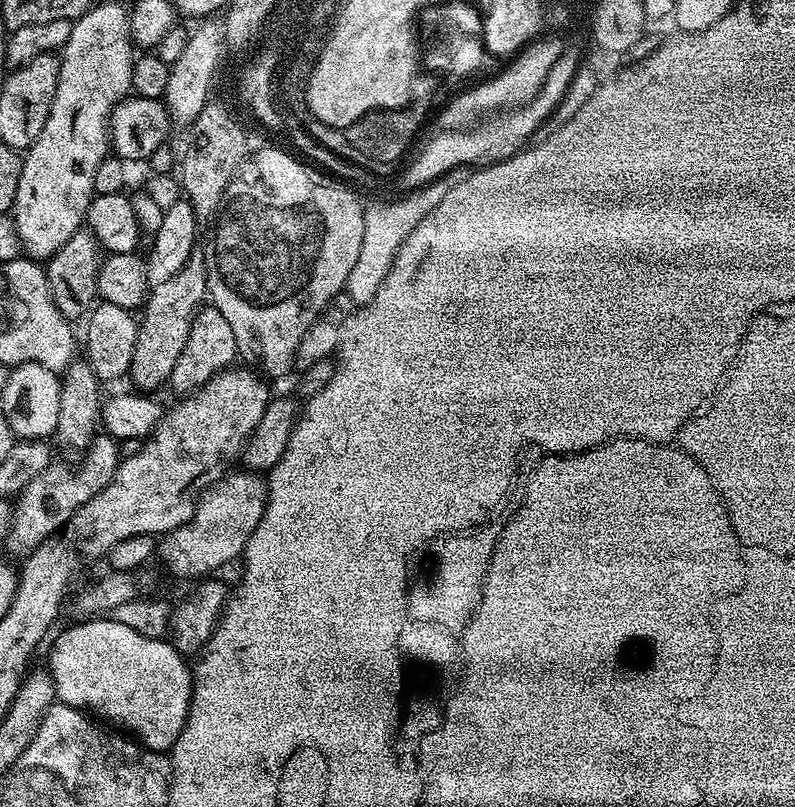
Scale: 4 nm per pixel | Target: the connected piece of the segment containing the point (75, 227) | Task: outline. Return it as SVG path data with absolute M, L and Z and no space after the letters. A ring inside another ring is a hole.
M100 4L89 8L86 14L82 14L73 23L70 30L69 40L63 46L59 53L60 69L58 70L58 86L54 90L54 102L50 106L50 114L46 118L46 126L42 126L42 134L38 134L35 142L23 153L22 156L22 174L18 178L18 194L12 203L11 217L16 221L16 229L18 230L18 238L20 239L21 249L31 259L37 262L47 261L48 257L62 246L66 246L66 242L70 242L70 238L76 232L81 231L82 225L85 223L88 215L88 207L94 195L92 186L94 182L94 170L98 170L98 166L104 161L105 156L110 152L110 133L108 131L108 115L112 112L113 105L118 101L125 99L133 91L132 89L132 67L134 63L134 45L131 37L128 35L128 12L120 4Z

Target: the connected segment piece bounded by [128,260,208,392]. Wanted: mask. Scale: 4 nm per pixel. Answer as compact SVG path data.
M200 260L189 261L178 274L159 280L151 287L137 323L134 355L128 375L137 391L154 392L150 390L167 381L189 336L192 318L207 294L207 268Z

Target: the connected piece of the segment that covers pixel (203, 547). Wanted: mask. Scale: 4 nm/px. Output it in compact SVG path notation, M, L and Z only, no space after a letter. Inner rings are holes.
M227 473L197 497L196 511L192 517L196 520L196 544L200 544L202 578L215 573L212 571L243 553L250 534L257 528L266 511L266 488L263 481L253 473L241 473Z

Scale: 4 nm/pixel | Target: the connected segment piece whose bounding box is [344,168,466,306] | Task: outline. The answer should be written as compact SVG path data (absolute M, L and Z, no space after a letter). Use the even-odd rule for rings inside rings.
M454 168L427 186L409 191L400 204L370 210L368 221L363 223L362 247L359 250L358 259L354 262L350 274L347 275L345 284L345 295L349 296L355 305L368 304L370 298L374 298L378 286L385 280L385 276L389 272L392 260L396 256L401 242L413 232L414 226L426 214L434 210L434 207L446 198L450 190L458 186L458 183L464 182L465 178L466 174L462 173L460 168Z

